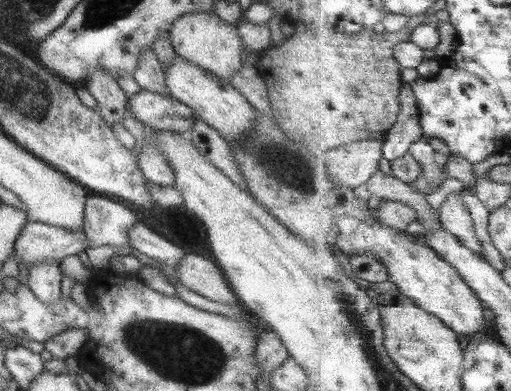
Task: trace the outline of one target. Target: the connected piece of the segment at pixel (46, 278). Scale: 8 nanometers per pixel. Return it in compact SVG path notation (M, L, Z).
M39 261L28 267L26 284L28 289L42 303L52 303L60 297L60 279L62 274L58 261Z

